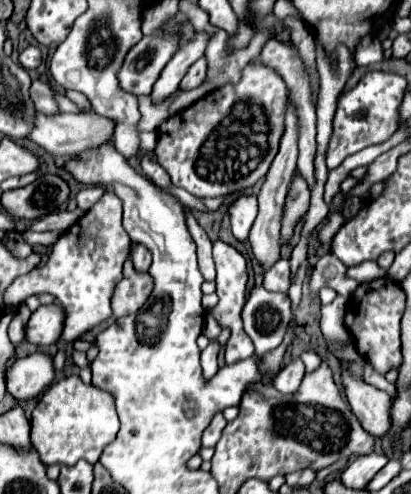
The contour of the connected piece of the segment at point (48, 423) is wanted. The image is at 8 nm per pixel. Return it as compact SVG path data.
M68 376L54 382L40 398L32 412L30 442L38 450L40 460L46 466L74 466L78 460L98 462L100 452L116 438L120 420L110 394L96 390L92 384L84 384L80 376Z

